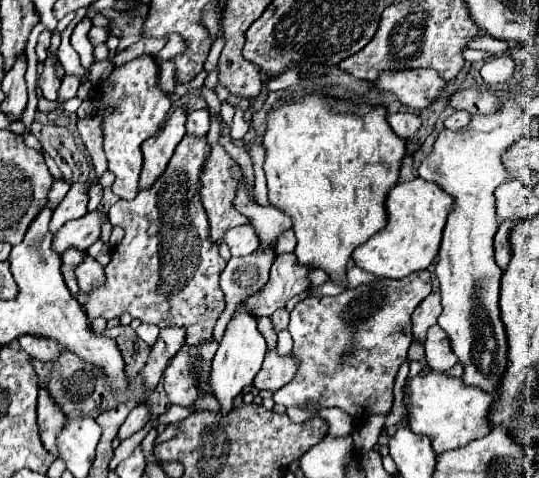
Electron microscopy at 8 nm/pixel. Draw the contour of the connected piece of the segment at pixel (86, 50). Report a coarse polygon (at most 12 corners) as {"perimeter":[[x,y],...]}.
{"perimeter":[[90,17],[80,19],[70,37],[72,47],[82,59],[86,75],[82,85],[88,81],[92,57],[92,43],[86,33],[92,27]]}

